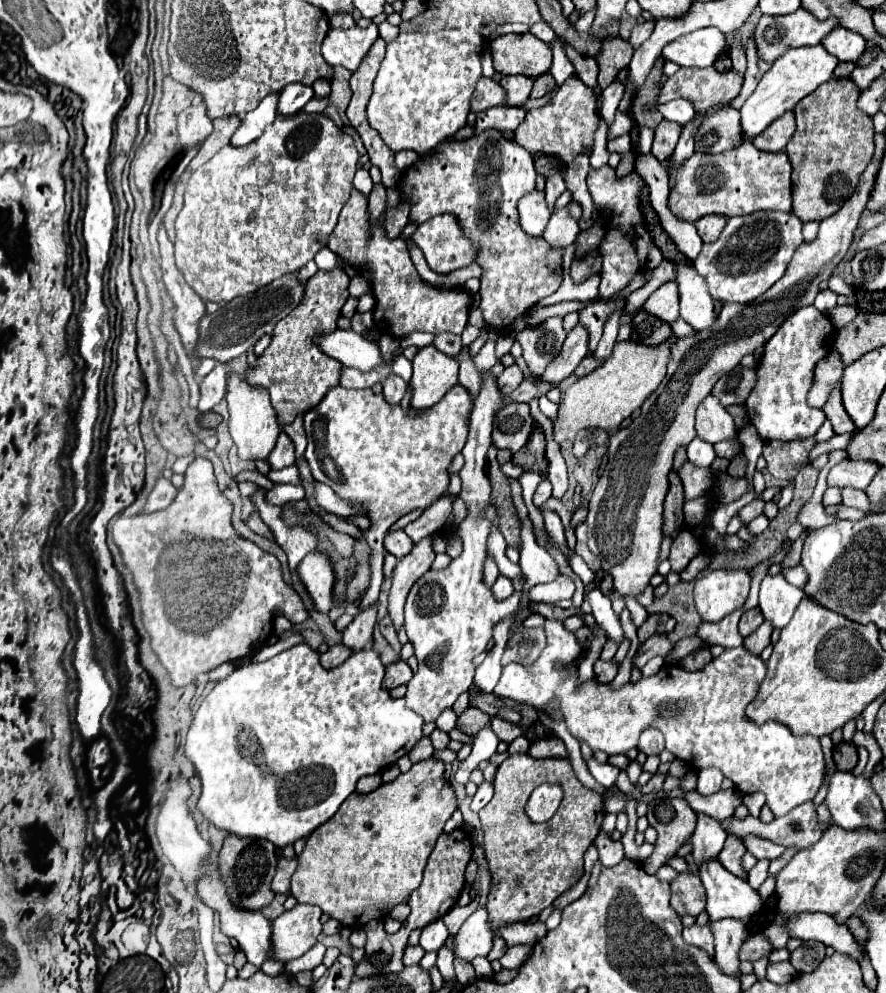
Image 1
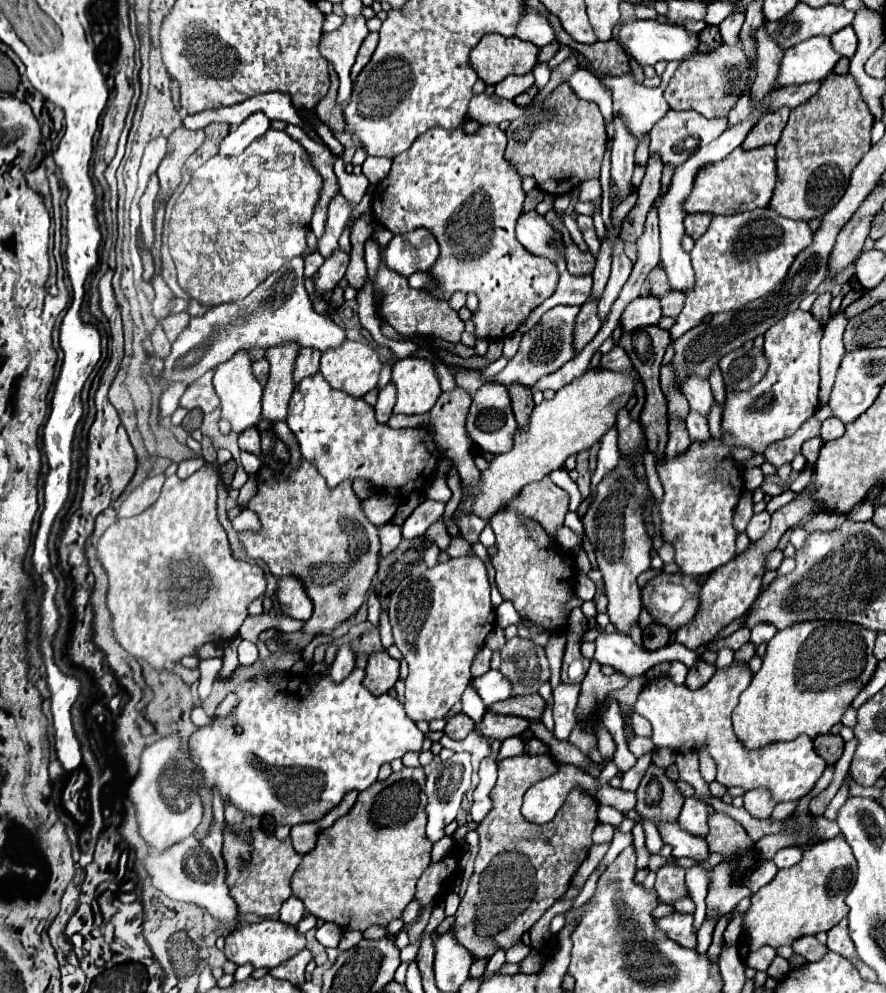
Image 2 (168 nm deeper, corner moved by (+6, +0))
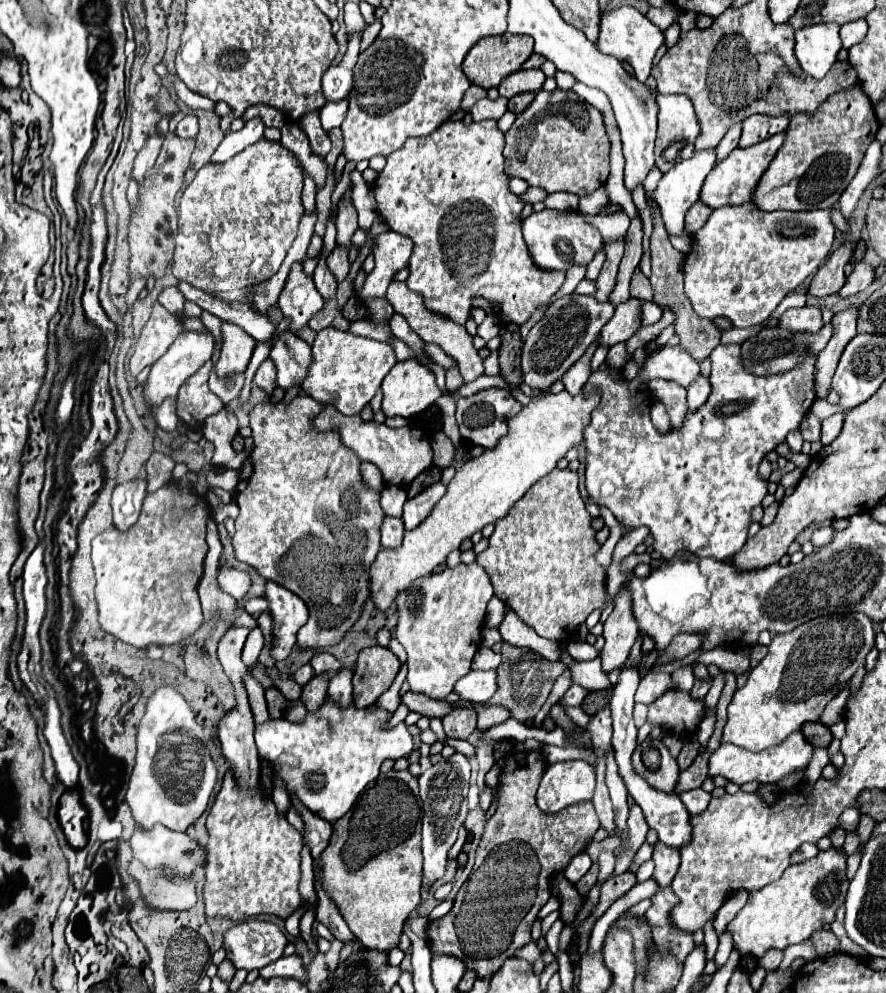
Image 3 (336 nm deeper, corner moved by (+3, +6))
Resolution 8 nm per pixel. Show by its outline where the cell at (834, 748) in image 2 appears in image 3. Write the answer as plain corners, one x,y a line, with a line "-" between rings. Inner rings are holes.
806,722
800,730
804,734
804,738
812,744
812,746
828,746
832,740
832,734
828,730
828,726
820,724
820,722

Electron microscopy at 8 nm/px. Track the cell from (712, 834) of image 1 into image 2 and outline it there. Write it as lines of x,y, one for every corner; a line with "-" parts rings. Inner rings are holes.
685,798
683,810
681,810
681,814
679,814
679,824
681,824
681,828
685,828
689,834
705,838
707,832
709,832
705,804
699,802
697,798

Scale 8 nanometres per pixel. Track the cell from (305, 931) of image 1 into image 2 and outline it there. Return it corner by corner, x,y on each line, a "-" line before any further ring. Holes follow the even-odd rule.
263,920
259,924
251,924
251,926
245,926
245,928
239,928
235,930
233,934
229,934
225,938
225,956
227,960
235,962
235,964
253,964
253,968
275,968
279,966
281,962
293,958
297,952
301,952
305,948
307,940
305,940
305,934
301,934
297,930
297,926
291,926
291,924
285,924
281,920

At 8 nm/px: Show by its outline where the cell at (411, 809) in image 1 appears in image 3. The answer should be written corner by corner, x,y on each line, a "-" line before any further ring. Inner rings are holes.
408,770
380,774
356,806
334,824
330,844
322,852
324,890
332,896
356,938
370,950
394,950
404,920
420,902
422,808
416,786
418,780

